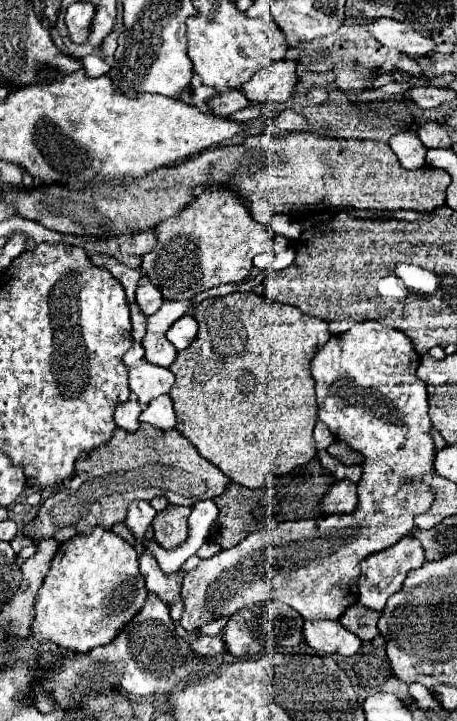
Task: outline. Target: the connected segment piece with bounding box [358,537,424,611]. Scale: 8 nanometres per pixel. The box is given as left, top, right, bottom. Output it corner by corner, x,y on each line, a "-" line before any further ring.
402,537
394,547
388,547
386,551
378,551
378,553
366,557
360,563
362,575
358,577
358,589
360,589
358,601
374,611
382,611
386,599
402,589
402,583
404,583
408,571
422,567
422,563
424,563
424,551
422,551
422,545
418,543
418,539
414,539
414,537

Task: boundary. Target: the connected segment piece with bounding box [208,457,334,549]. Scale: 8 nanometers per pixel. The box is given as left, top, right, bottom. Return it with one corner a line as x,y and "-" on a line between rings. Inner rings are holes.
316,457
304,467
298,467
292,473
282,475
260,489
246,489
238,483
228,483
226,491
218,499
214,499
220,513
210,529
208,541
218,543
220,549
230,549
238,545
242,539
246,539
250,533
266,529
266,527
274,527
274,523
316,519
324,515
320,503
332,483
334,483
334,477
326,469
322,469

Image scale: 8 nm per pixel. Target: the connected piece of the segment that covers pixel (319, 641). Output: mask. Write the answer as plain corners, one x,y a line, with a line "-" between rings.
306,621
304,637
310,647
328,655
350,657
356,655
362,645
362,641
338,621

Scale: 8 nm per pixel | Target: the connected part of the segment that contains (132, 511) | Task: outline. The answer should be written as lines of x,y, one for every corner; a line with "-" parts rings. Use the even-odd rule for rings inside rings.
134,501
128,509
128,517
126,517
126,525
130,527
132,535
136,537
136,545
134,549
142,555
144,547
142,547
142,541
144,541
144,535
152,523
152,519
156,517
156,511
152,509
152,505
148,501

